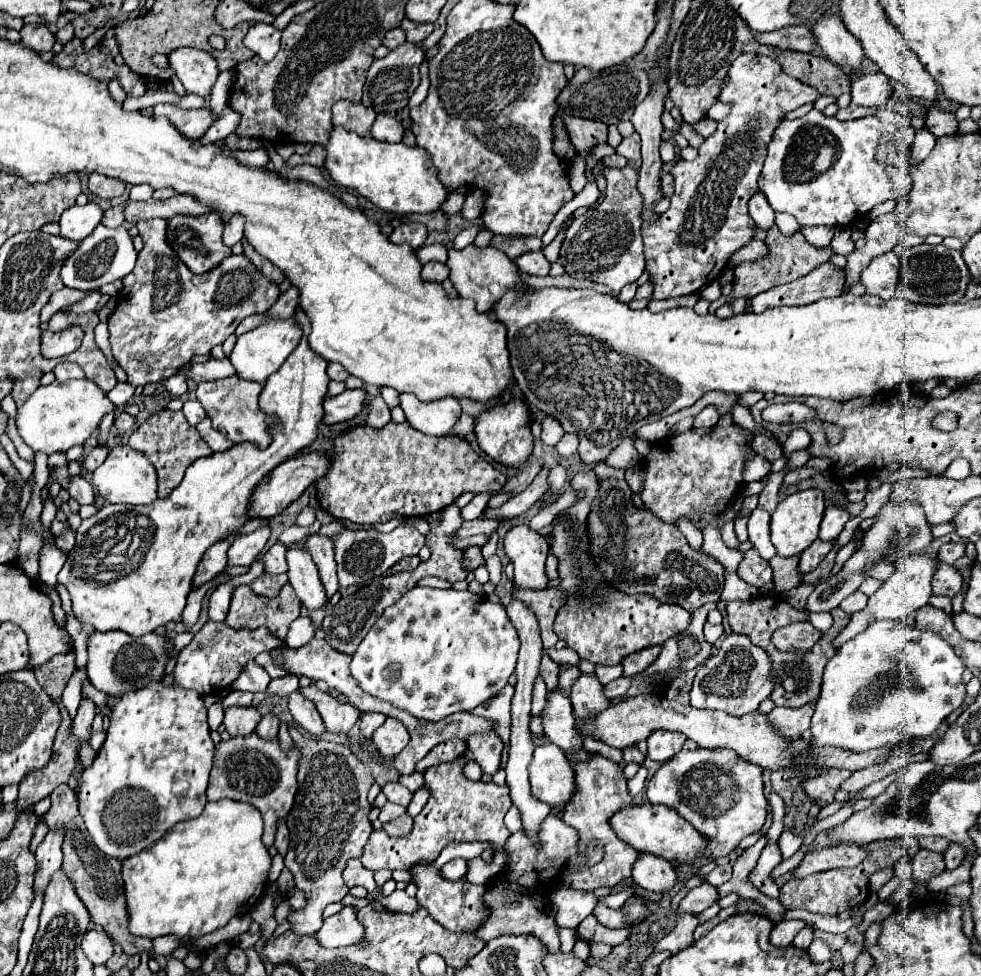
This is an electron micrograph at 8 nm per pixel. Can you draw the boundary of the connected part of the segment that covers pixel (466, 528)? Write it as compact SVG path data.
M472 520L472 522L464 522L462 528L456 532L458 538L468 538L468 536L474 536L474 534L492 534L494 530L498 528L498 522L496 520Z

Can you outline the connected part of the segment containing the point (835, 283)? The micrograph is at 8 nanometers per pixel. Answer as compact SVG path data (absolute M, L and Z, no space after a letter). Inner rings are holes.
M832 262L816 266L810 274L784 286L760 292L750 300L752 312L764 312L774 306L804 306L820 298L840 296L844 288L844 270Z

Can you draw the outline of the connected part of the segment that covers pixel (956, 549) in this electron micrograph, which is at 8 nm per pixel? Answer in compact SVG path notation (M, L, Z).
M948 542L938 550L938 560L946 562L946 564L954 564L960 556L964 556L964 542Z

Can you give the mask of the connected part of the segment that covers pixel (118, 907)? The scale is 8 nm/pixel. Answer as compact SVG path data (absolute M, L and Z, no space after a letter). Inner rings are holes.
M62 784L50 794L50 800L52 800L52 806L42 816L42 822L48 826L48 830L60 830L60 826L64 826L62 870L64 870L64 874L68 874L68 878L72 878L74 890L76 890L78 898L84 902L84 906L88 908L92 922L96 926L104 928L110 934L110 938L122 946L122 950L126 954L140 954L144 950L152 952L152 940L132 936L132 932L128 930L130 918L128 918L126 894L124 894L124 882L122 882L122 864L114 858L108 858L92 844L92 840L84 828L84 822L80 818L80 812L78 812L76 792L68 784Z

